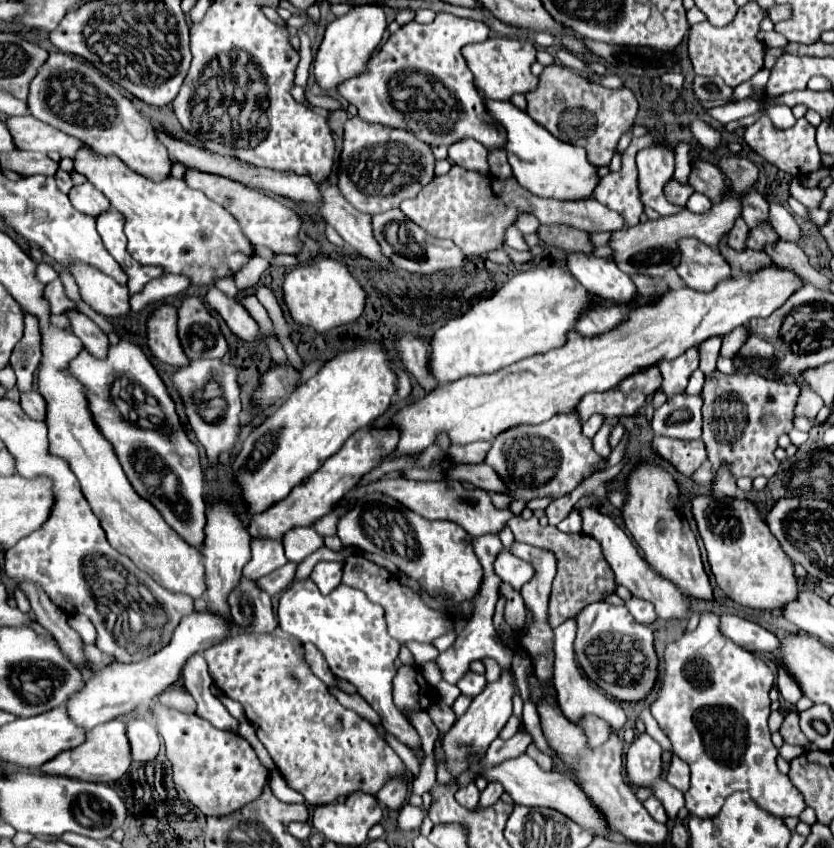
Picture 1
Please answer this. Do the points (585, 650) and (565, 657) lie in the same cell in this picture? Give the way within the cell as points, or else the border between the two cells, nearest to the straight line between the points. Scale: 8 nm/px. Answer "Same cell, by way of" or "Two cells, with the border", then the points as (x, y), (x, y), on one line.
Two cells, with the border (576, 616), (577, 634), (574, 642), (576, 660), (591, 683), (597, 686), (603, 693), (613, 698)

